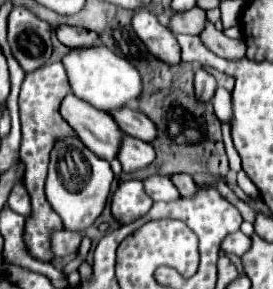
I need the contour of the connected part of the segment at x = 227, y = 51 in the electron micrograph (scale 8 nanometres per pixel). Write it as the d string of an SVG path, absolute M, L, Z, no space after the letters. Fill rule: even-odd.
M206 22L204 30L200 32L200 40L204 42L204 46L208 50L212 50L216 56L222 56L222 58L238 60L246 54L244 40L232 40L228 36L224 36L224 32L216 30L212 22Z

